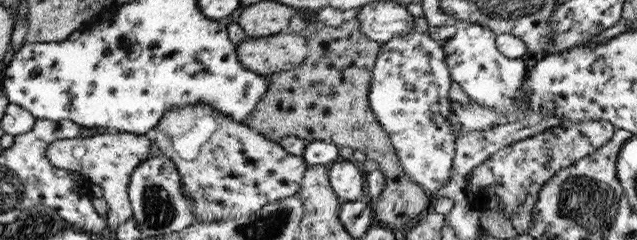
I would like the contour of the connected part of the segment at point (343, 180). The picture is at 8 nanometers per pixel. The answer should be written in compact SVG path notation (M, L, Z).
M339 159L328 170L329 183L341 202L357 201L366 196L363 190L363 170L353 160Z

